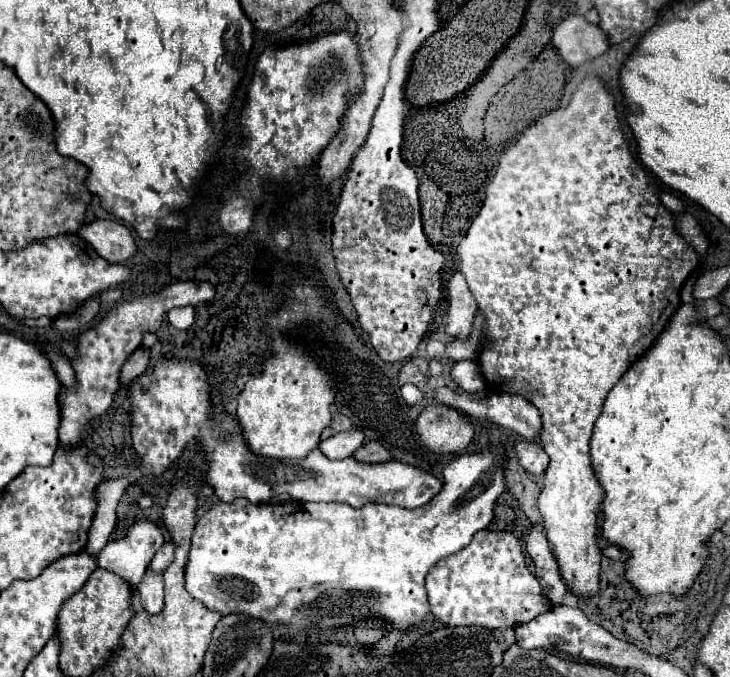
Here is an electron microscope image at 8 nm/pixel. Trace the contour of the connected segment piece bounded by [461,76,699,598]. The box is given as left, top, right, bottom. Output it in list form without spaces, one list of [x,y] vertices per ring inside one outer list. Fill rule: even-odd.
[[[593,76],[585,78],[579,84],[579,88],[576,89],[574,89],[574,81],[567,81],[564,95],[566,95],[566,91],[575,91],[567,108],[553,110],[553,112],[545,114],[543,118],[539,118],[535,124],[525,128],[521,132],[521,136],[517,138],[517,142],[513,142],[499,156],[499,164],[495,168],[495,174],[489,178],[489,182],[485,186],[483,206],[481,206],[479,214],[475,216],[475,220],[471,222],[467,234],[461,240],[461,272],[465,274],[467,284],[471,286],[471,292],[477,300],[477,306],[485,314],[485,320],[487,320],[485,334],[489,338],[489,346],[487,346],[487,350],[483,350],[479,354],[477,364],[479,364],[479,370],[481,370],[489,390],[491,392],[519,394],[519,396],[527,398],[531,404],[535,404],[543,416],[545,430],[543,430],[543,444],[541,446],[549,454],[551,462],[549,462],[549,468],[545,472],[545,480],[543,480],[545,488],[539,496],[537,508],[543,516],[545,536],[547,536],[549,544],[553,546],[553,554],[555,554],[555,560],[559,564],[561,578],[565,580],[571,594],[583,596],[583,598],[593,598],[599,592],[599,564],[601,564],[601,550],[597,546],[597,512],[599,512],[599,504],[601,504],[603,494],[605,494],[601,484],[595,480],[595,472],[591,468],[589,440],[593,434],[593,426],[601,414],[603,400],[605,400],[607,392],[619,382],[619,378],[627,372],[627,368],[641,354],[647,354],[647,350],[655,344],[657,336],[667,328],[667,324],[671,322],[671,318],[679,310],[679,306],[681,306],[679,296],[681,296],[683,282],[695,272],[695,268],[699,266],[699,258],[697,258],[695,250],[675,232],[673,214],[657,198],[659,186],[651,180],[651,176],[643,170],[643,166],[631,154],[631,150],[625,142],[625,134],[623,134],[619,120],[617,120],[613,96],[607,94],[603,84]],[[529,220],[551,220],[551,224],[541,222],[541,226],[531,226],[535,222],[529,222]],[[535,234],[539,234],[541,238],[535,240],[533,238]]]

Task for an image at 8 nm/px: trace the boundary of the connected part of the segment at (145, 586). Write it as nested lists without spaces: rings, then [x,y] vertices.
[[[147,568],[137,590],[141,604],[149,614],[159,614],[163,610],[163,574],[151,572],[151,568]]]

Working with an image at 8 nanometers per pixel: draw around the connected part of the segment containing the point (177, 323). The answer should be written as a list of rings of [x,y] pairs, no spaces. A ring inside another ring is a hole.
[[[183,306],[183,308],[173,308],[167,314],[167,320],[171,326],[175,326],[177,330],[187,330],[193,320],[195,320],[195,308],[193,306]]]

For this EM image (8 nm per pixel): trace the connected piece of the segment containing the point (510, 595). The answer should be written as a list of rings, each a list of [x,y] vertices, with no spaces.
[[[479,532],[473,536],[471,544],[457,552],[457,556],[447,556],[447,560],[439,560],[435,568],[431,568],[431,574],[427,574],[425,580],[431,612],[435,618],[439,618],[443,624],[454,628],[457,626],[482,626],[489,630],[501,627],[515,627],[533,620],[535,616],[547,612],[551,604],[545,596],[541,596],[541,586],[535,580],[535,576],[529,572],[525,564],[525,556],[521,550],[519,540],[509,532]]]

